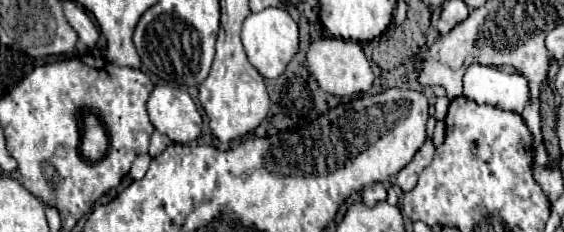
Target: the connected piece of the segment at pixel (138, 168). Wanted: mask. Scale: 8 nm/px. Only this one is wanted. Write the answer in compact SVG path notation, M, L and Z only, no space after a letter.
M139 154L139 156L135 158L131 170L129 170L129 176L131 176L133 180L143 178L145 172L147 172L147 168L149 168L149 162L151 162L151 156L149 156L149 154Z

